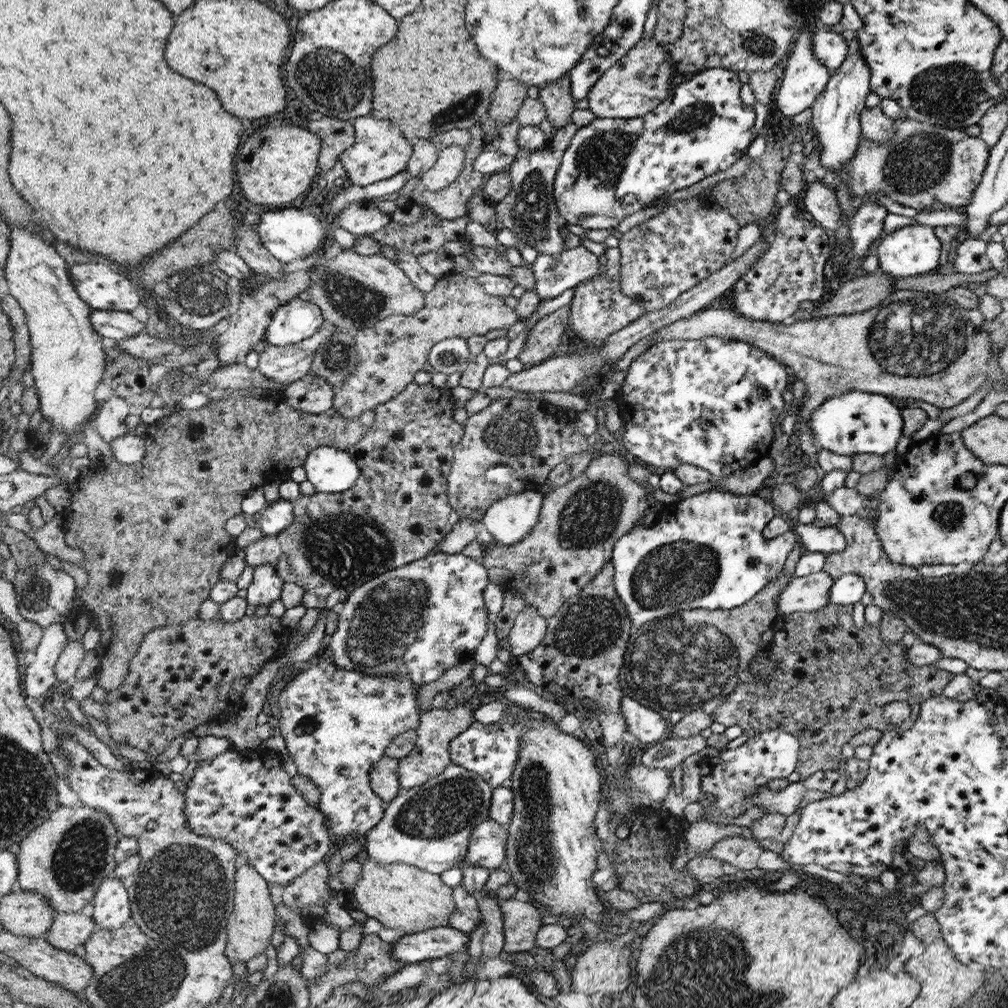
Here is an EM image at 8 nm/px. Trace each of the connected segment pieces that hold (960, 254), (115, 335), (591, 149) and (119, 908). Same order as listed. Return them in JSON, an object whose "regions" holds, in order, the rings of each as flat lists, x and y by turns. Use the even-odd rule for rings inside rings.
{"regions":[[[966,238,957,246,954,258,954,272,978,274,991,268,986,255,987,238]],[[92,310,92,323,93,328,109,341,119,341,148,332,146,325,126,311]],[[709,69,675,86,664,102,644,116,632,119,598,118,581,127,560,158,553,184,555,203,566,223,592,230,617,228,626,216,650,206,656,198,688,188,707,176,730,168,738,158,747,154,746,146,752,142,752,128,756,120,752,107,746,106,738,96,741,85,738,74,732,70],[626,194,635,194,637,203,620,203,620,198]],[[120,878,105,880,98,887,92,903,92,917,100,929,116,930,132,921,129,891,122,885]]]}

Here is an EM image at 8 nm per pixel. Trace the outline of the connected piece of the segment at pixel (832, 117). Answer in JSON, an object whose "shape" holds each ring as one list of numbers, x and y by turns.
{"shape":[[859,51,852,55,848,55,847,60,835,70,834,76,830,78,826,87,825,96,821,96,812,106,811,124,814,127,814,139,818,144,823,146,823,152,820,156,821,164,825,168,834,172,841,172,845,164,858,153,861,145,861,114,868,107,868,96,870,95,870,70,868,65,864,63,864,56]]}

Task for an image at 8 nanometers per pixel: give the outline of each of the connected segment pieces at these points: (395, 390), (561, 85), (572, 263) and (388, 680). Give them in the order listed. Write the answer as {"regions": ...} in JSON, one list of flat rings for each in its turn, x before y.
{"regions":[[[462,273,445,274,437,280,437,287,425,293,425,306,416,314,394,314,378,320,374,326,358,331,355,349,358,353,356,368,335,391,333,407,344,417,353,420,364,411,373,410,379,404,393,399,406,386,415,382,415,374,427,366,427,356,431,348,441,340,452,337,464,338,485,335,490,330,508,329,522,320,514,308,508,307,504,299,488,294,477,280]],[[562,76,556,83,546,84,539,88,538,99,545,106,548,120,553,124,554,131,566,128,572,122,576,97,571,91,572,78]],[[582,245,564,249,552,256,539,254,530,269,536,278,535,291,542,302,552,300,564,290,577,287,594,277,600,268,598,258]],[[318,662,308,672,295,677,278,696,275,725,298,768,297,774,309,778,320,790,318,807,329,820,330,830,335,837,357,840,360,836,368,835,385,818,387,802,373,791,370,772,385,756,396,736,406,731,416,731,420,726,424,710,418,710,417,690,410,676,372,676,368,672,336,668,334,663]]]}

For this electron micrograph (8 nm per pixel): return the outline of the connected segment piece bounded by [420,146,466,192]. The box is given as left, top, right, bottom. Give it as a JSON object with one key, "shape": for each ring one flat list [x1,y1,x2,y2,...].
{"shape":[[452,146,444,151,440,151,440,156,435,166,420,176,420,188,436,192,452,184,466,160,465,152,460,146]]}

